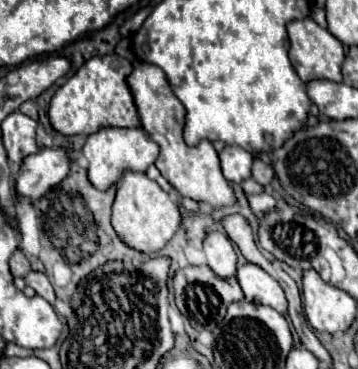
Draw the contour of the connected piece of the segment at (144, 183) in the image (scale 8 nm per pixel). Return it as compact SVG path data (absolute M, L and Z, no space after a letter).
M125 172L125 176L117 182L117 196L113 204L113 228L121 242L143 252L155 254L159 252L179 230L181 214L177 204L169 198L167 192L159 188L157 182L149 180L145 174Z

